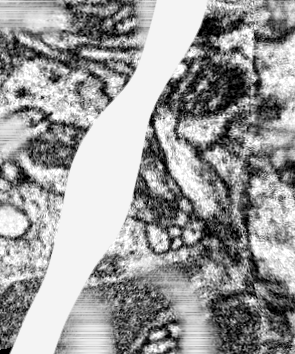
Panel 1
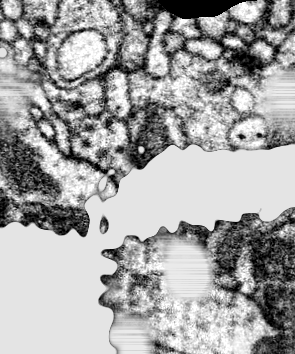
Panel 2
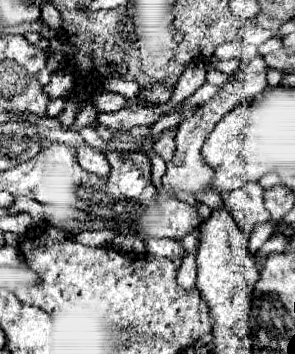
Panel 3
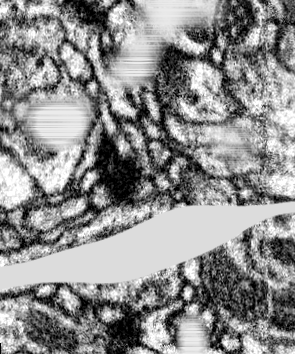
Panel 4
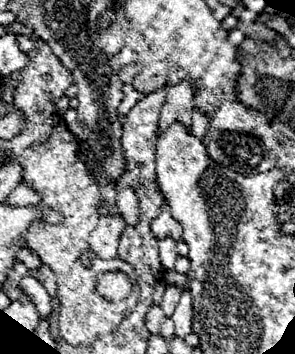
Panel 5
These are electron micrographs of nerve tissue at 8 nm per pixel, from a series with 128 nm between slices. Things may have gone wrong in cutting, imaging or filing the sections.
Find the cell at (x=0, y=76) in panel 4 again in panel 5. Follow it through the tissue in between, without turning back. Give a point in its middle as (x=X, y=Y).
(x=35, y=290)

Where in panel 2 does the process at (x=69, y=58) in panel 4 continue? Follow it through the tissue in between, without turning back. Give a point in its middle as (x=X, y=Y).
(x=117, y=94)

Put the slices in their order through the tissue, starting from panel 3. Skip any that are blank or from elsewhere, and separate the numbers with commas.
3, 1, 2, 5, 4

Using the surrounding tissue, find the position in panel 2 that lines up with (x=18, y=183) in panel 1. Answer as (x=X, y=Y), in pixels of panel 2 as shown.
(x=184, y=90)

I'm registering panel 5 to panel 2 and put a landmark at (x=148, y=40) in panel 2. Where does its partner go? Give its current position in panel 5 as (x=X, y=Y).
(x=47, y=257)

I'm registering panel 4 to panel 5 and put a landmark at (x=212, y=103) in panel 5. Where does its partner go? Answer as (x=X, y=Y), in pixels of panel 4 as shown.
(x=254, y=91)

